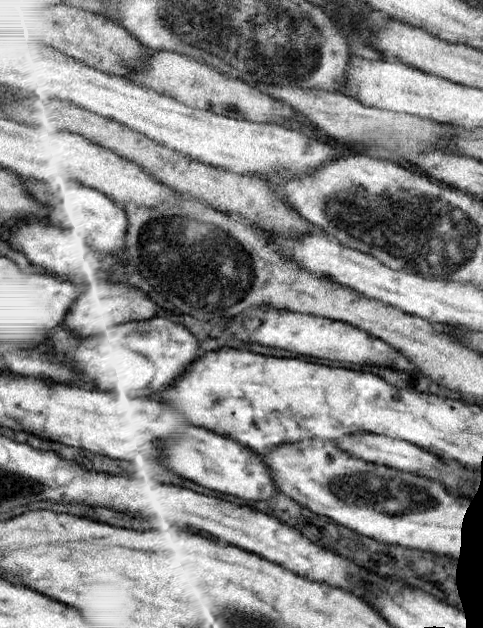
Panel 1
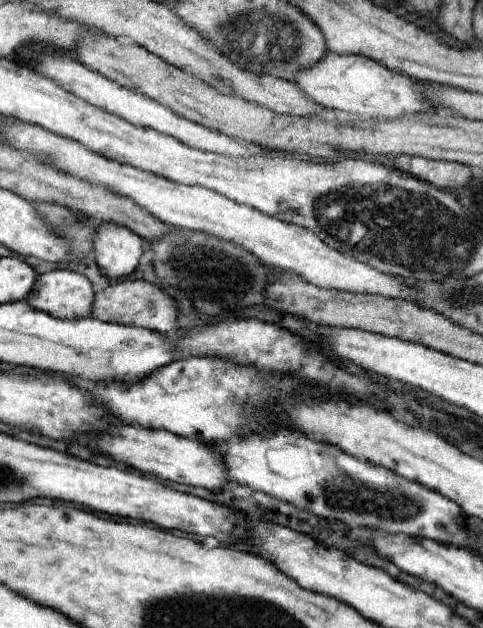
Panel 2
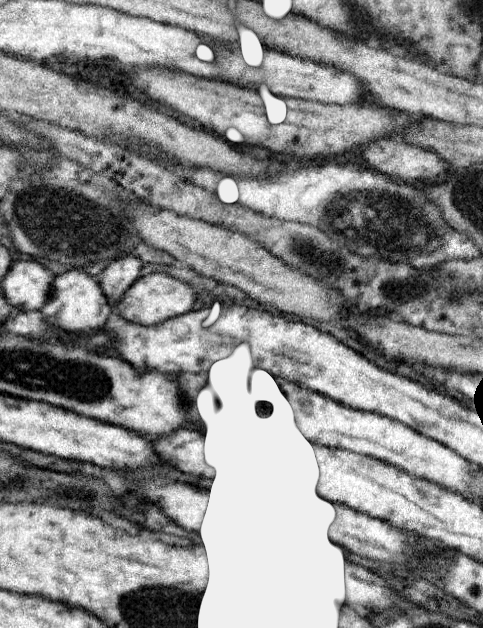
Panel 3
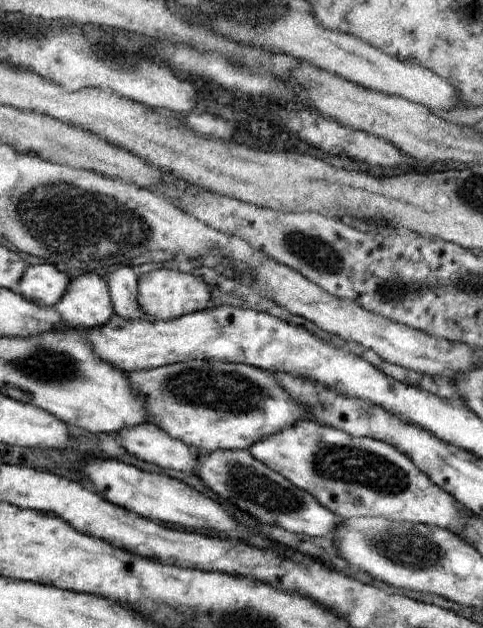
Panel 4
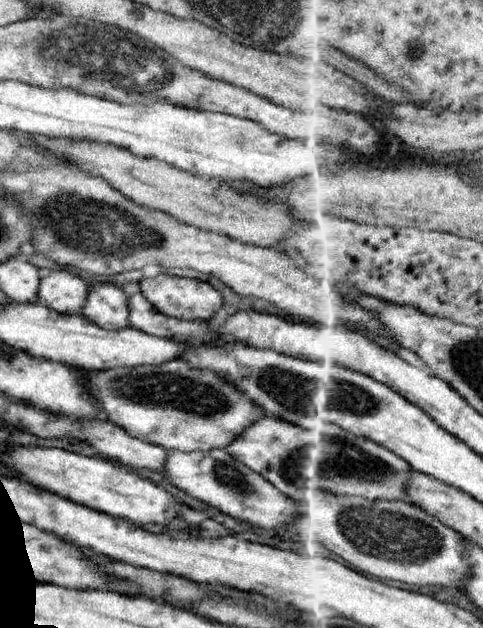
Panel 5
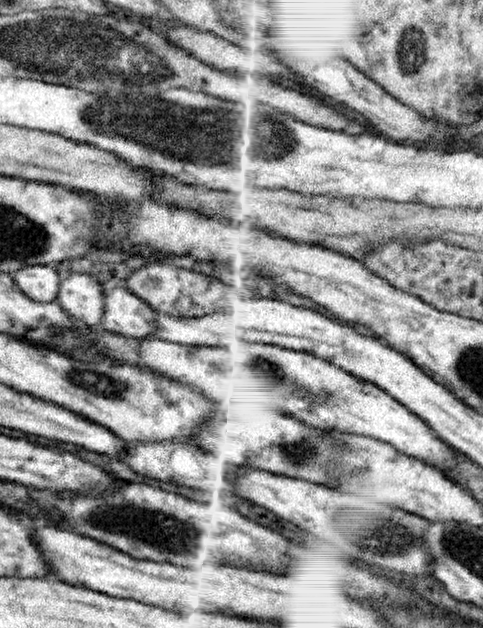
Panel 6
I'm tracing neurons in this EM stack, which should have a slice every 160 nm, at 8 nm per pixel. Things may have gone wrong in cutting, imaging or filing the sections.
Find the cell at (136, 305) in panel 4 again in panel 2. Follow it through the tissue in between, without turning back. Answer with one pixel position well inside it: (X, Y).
(118, 251)

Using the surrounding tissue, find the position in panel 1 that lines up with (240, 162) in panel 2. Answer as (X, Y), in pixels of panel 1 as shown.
(238, 157)

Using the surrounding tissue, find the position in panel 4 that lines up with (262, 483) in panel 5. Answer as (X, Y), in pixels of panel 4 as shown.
(262, 477)

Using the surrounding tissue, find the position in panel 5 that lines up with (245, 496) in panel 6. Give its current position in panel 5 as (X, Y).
(245, 507)

